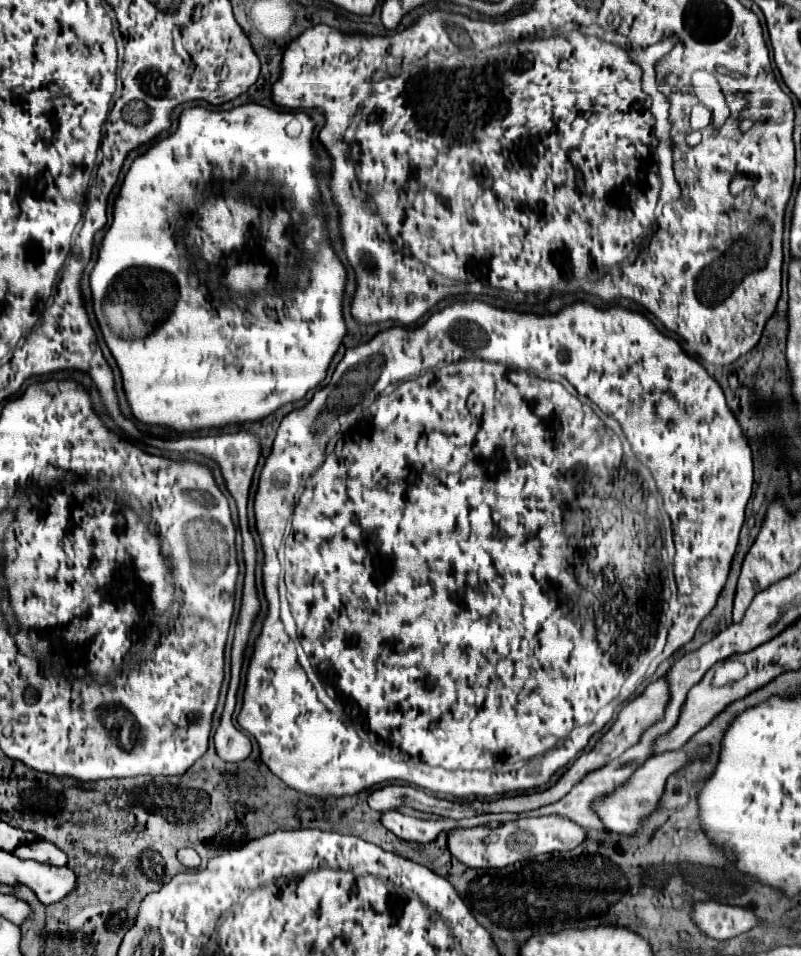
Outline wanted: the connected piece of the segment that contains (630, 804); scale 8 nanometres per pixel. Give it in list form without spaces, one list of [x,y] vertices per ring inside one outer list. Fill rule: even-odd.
[[[676,750],[676,752],[666,752],[660,756],[652,756],[648,758],[630,778],[628,784],[622,784],[620,788],[616,788],[616,792],[610,792],[610,796],[600,796],[600,800],[592,802],[592,810],[596,812],[596,816],[600,816],[600,822],[604,824],[604,828],[608,832],[618,832],[618,834],[632,834],[636,832],[638,824],[642,818],[646,818],[654,806],[658,804],[662,792],[664,792],[664,784],[666,778],[680,770],[680,766],[684,766],[688,756],[684,750]]]

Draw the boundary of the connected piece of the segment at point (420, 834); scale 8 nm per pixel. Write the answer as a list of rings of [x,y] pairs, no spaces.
[[[388,810],[380,818],[382,826],[386,826],[390,832],[404,840],[414,840],[414,842],[430,842],[434,840],[440,832],[448,832],[452,828],[470,828],[470,826],[480,826],[488,822],[498,822],[496,814],[484,814],[484,816],[472,816],[472,818],[462,818],[462,820],[452,820],[452,818],[440,818],[440,820],[420,820],[412,816],[404,816],[398,810]]]

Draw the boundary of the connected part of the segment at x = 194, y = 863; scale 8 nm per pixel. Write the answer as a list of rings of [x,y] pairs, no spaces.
[[[182,848],[182,850],[178,850],[176,856],[178,856],[180,864],[186,868],[198,868],[200,866],[200,858],[198,858],[196,850],[192,850],[192,848]]]

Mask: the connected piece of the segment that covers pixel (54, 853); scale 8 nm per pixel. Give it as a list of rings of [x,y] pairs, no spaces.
[[[34,840],[34,842],[22,844],[14,850],[14,854],[20,860],[36,860],[36,862],[46,862],[54,866],[66,866],[66,854],[46,840]]]

